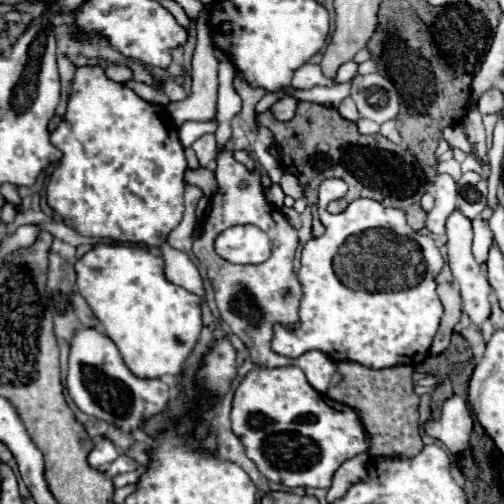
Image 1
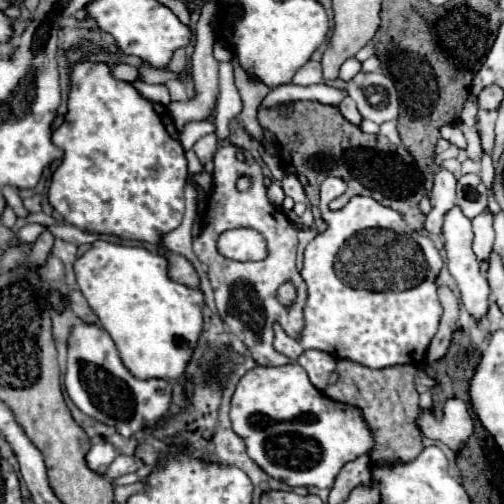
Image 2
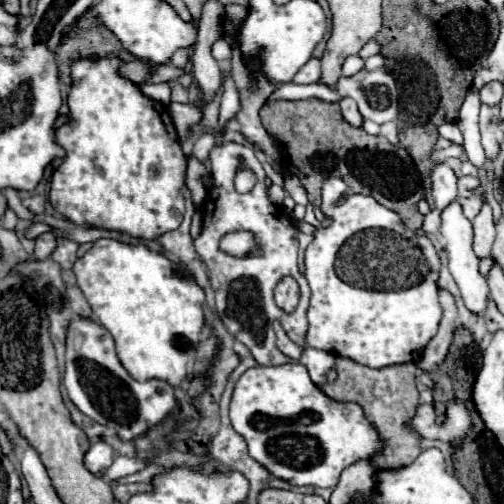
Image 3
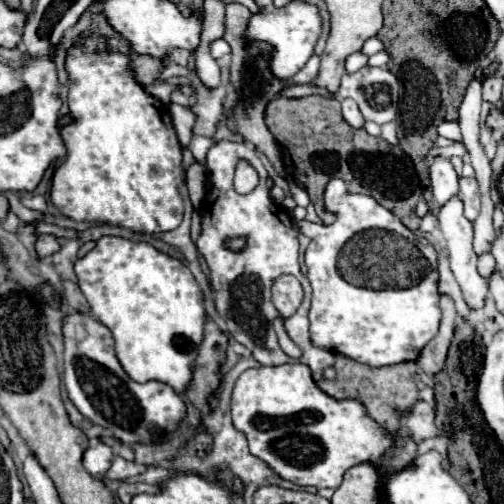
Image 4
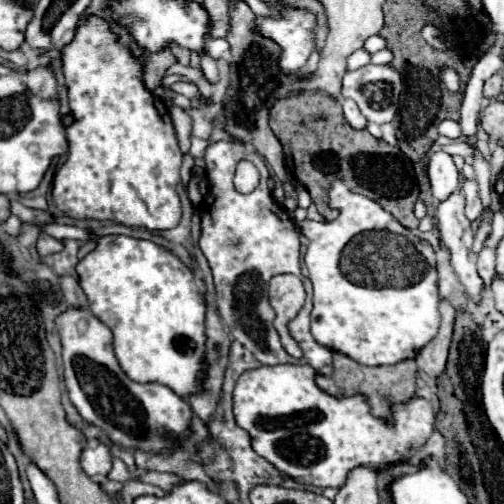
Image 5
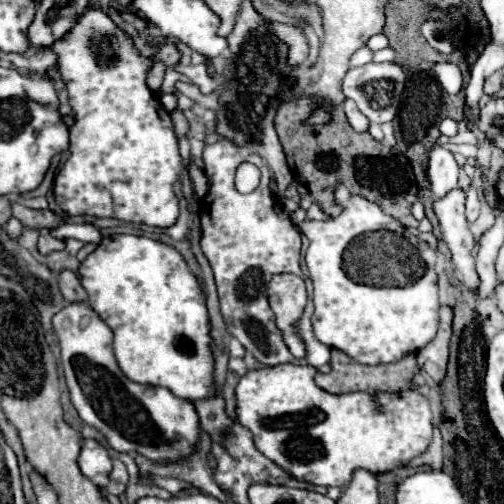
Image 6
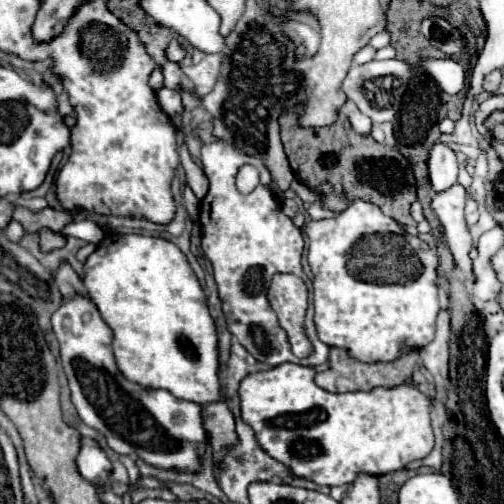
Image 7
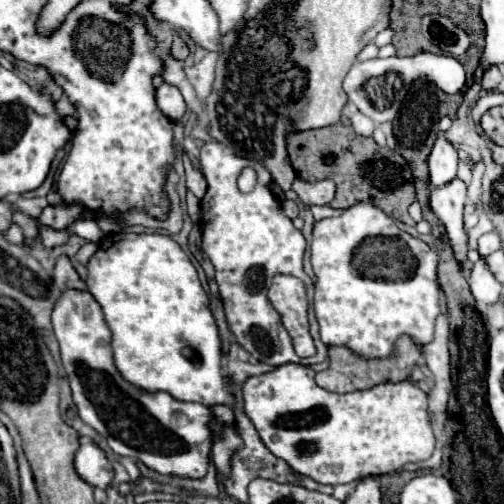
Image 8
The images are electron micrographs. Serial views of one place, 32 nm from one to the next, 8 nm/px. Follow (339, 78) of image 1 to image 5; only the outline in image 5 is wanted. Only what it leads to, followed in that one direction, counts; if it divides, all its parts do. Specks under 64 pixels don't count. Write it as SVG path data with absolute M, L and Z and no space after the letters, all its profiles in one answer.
M358 50L348 58L348 70L358 70L370 62L370 54L366 50Z

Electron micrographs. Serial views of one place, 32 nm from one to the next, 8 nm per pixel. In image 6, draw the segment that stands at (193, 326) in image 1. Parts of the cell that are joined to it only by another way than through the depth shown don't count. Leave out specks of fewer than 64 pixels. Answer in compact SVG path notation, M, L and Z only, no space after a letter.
M104 236L78 272L92 310L114 332L113 351L130 380L164 386L186 400L214 396L206 298L172 246L142 236Z

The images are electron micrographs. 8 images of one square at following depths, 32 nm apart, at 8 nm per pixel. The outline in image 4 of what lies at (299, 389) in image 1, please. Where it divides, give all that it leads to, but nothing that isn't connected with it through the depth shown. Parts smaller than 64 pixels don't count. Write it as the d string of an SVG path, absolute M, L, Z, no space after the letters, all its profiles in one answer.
M304 364L246 370L236 380L230 414L234 428L246 436L250 452L266 462L280 478L298 486L336 488L348 468L384 456L388 444L392 444L392 440L368 420L358 400L330 398L316 386L310 368Z

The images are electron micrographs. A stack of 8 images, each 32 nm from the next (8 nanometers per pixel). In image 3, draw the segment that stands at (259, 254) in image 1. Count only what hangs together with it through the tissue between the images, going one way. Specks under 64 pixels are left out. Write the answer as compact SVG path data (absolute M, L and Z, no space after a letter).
M228 232L220 240L220 250L234 258L246 258L260 252L260 242L252 232Z

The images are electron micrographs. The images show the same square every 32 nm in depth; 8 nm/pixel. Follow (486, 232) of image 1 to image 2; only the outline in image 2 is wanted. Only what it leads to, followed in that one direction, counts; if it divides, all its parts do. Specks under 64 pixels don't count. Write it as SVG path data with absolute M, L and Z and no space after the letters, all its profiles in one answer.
M484 210L480 216L476 216L472 220L474 226L474 254L476 258L482 262L490 256L492 252L492 244L494 244L494 232L492 232L492 214L490 210Z

